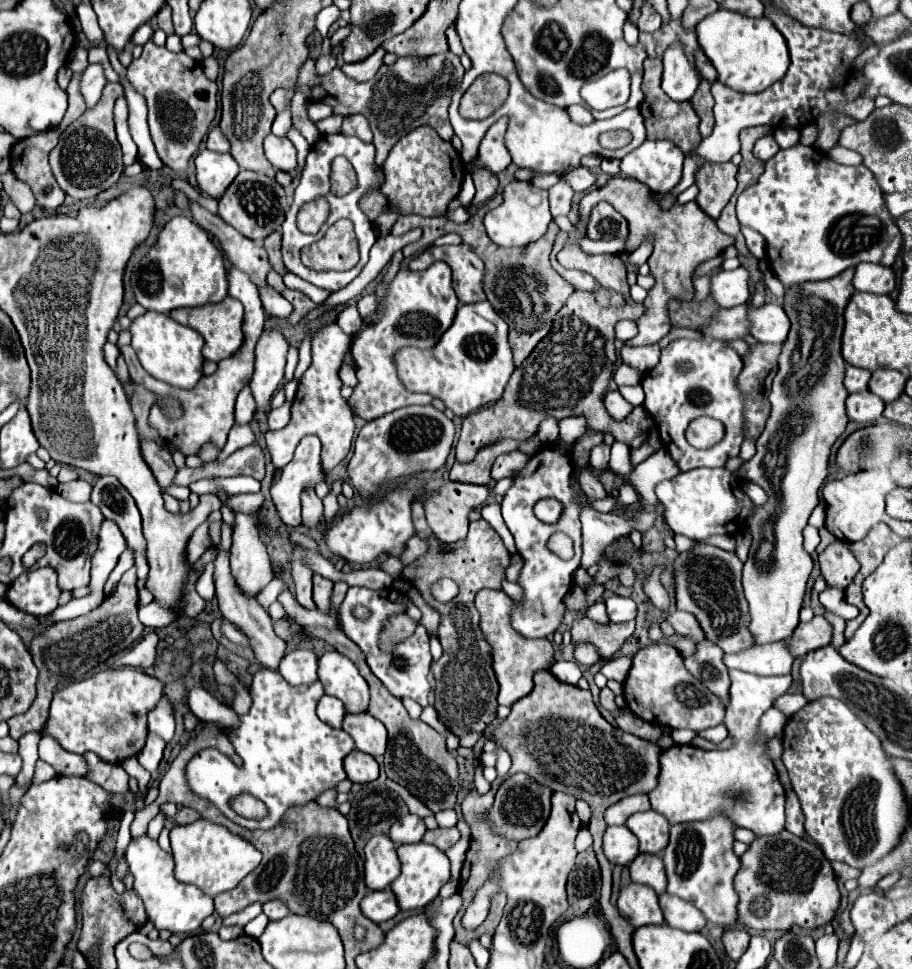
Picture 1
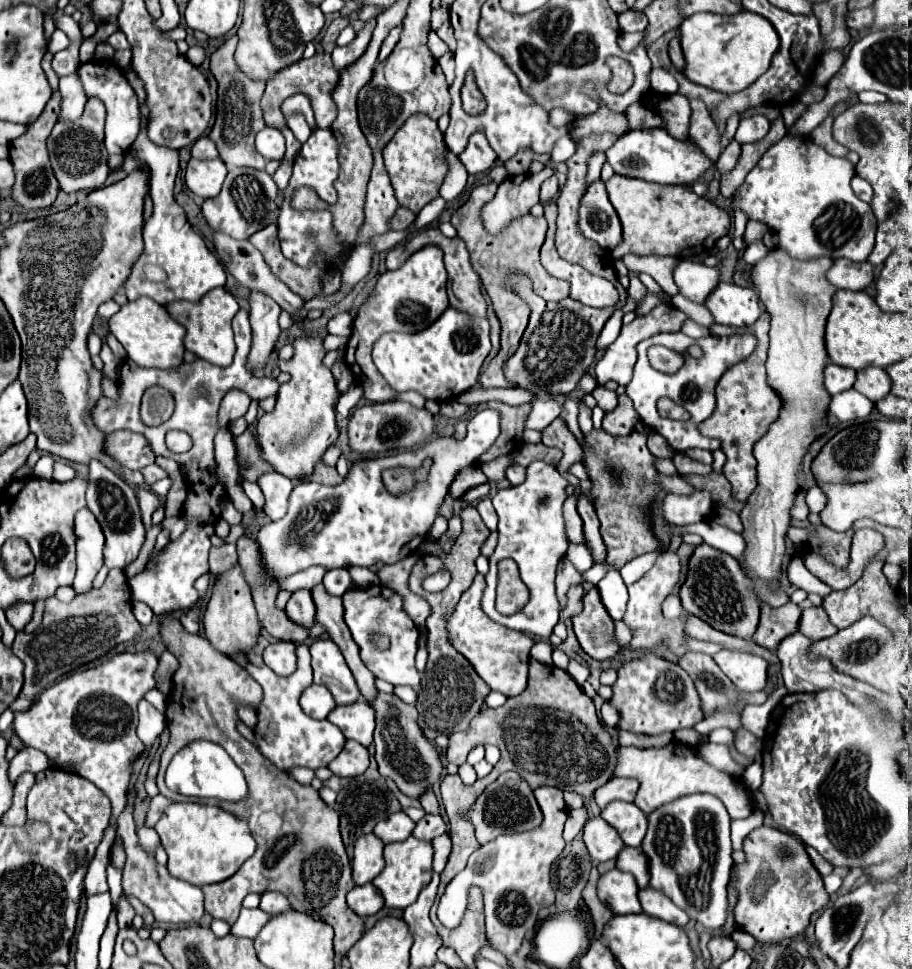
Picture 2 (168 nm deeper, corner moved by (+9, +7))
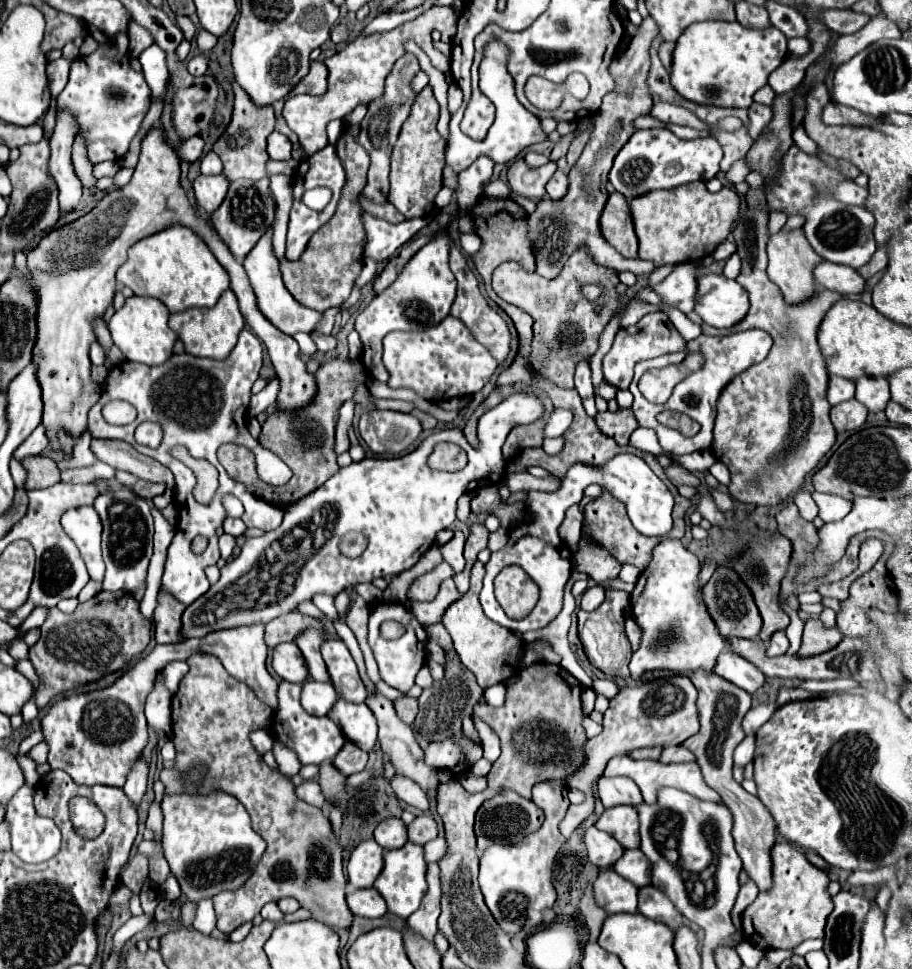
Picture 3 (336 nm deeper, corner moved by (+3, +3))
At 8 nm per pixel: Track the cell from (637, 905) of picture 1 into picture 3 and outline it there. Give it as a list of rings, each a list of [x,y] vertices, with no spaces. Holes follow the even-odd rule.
[[[611,868],[599,872],[597,880],[593,882],[593,896],[597,906],[607,914],[637,912],[637,886],[621,878]]]

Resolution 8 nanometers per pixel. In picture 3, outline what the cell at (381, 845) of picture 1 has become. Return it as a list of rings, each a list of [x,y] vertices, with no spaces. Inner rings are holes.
[[[365,840],[351,852],[347,864],[347,878],[351,886],[355,888],[373,886],[381,870],[383,870],[383,848],[375,840]]]

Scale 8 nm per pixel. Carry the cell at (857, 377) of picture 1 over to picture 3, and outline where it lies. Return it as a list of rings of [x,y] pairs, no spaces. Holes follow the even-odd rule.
[[[839,376],[829,378],[829,388],[827,388],[827,400],[831,406],[851,400],[855,396],[855,382]]]

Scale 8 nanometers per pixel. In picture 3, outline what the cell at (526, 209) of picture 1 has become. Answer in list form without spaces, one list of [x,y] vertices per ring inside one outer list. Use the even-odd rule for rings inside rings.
[[[517,158],[515,162],[511,162],[509,172],[507,172],[511,194],[525,196],[525,198],[539,202],[541,198],[545,198],[545,194],[547,194],[545,184],[549,182],[549,178],[553,176],[555,170],[557,170],[555,162],[547,162],[539,168],[529,168],[523,158]]]

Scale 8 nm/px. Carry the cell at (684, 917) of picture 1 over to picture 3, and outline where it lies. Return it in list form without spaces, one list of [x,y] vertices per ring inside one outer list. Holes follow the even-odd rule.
[[[645,886],[639,890],[637,910],[651,920],[667,924],[671,930],[683,924],[683,916],[677,912],[677,908],[665,896],[661,896],[661,892],[653,886]]]

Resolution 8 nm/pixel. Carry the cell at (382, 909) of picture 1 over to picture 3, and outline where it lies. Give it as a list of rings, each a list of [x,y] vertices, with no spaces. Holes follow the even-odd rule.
[[[363,888],[355,890],[353,894],[347,894],[347,906],[353,916],[363,918],[379,918],[387,912],[387,904],[375,888]]]

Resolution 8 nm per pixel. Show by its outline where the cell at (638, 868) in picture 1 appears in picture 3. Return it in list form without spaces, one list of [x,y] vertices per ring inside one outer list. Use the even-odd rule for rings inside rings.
[[[625,850],[625,854],[615,862],[615,872],[633,882],[637,888],[651,884],[649,860],[641,850]]]

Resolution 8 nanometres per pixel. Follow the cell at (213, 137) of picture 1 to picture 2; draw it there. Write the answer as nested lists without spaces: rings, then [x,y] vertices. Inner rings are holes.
[[[205,134],[201,136],[193,148],[191,148],[191,156],[197,156],[201,160],[211,160],[211,158],[217,158],[217,148],[215,148],[215,142],[211,142],[211,138]]]

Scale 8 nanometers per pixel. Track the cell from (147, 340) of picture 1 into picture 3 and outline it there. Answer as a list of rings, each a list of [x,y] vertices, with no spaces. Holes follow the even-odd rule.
[[[131,296],[125,300],[125,304],[115,310],[111,320],[107,322],[113,344],[125,354],[131,362],[141,362],[147,366],[159,366],[173,354],[173,344],[177,340],[177,334],[167,326],[169,310],[161,300],[149,298],[149,296]]]

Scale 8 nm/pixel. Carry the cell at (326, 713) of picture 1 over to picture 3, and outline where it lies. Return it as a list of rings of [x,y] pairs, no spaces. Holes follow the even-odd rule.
[[[307,680],[301,690],[301,704],[313,716],[325,716],[337,700],[337,692],[331,684]]]

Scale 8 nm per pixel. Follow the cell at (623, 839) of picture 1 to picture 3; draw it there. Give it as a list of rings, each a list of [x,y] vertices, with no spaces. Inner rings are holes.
[[[595,826],[585,832],[585,846],[589,852],[589,862],[599,868],[611,868],[625,852],[613,836],[597,830]]]

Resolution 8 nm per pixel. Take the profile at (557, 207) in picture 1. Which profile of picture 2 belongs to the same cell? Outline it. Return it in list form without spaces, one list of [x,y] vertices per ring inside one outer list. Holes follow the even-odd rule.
[[[551,176],[551,178],[545,180],[543,186],[541,186],[541,204],[551,202],[557,194],[559,194],[559,184],[557,184],[557,178]]]

